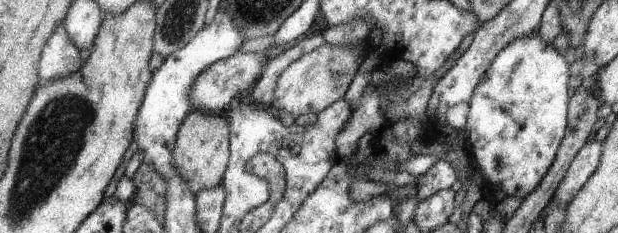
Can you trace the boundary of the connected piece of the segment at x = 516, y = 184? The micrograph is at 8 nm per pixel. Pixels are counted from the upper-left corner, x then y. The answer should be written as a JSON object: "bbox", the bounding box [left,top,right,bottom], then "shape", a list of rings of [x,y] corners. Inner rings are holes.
{"bbox":[465,34,570,199],"shape":[[[538,34],[514,39],[497,55],[488,73],[474,90],[465,125],[465,131],[469,133],[466,140],[472,147],[474,161],[485,186],[498,187],[506,197],[524,199],[541,185],[542,179],[549,173],[550,166],[557,158],[558,150],[565,141],[566,130],[569,127],[569,123],[566,123],[568,99],[570,99],[568,79],[570,71],[566,59],[552,45],[544,43]]]}

